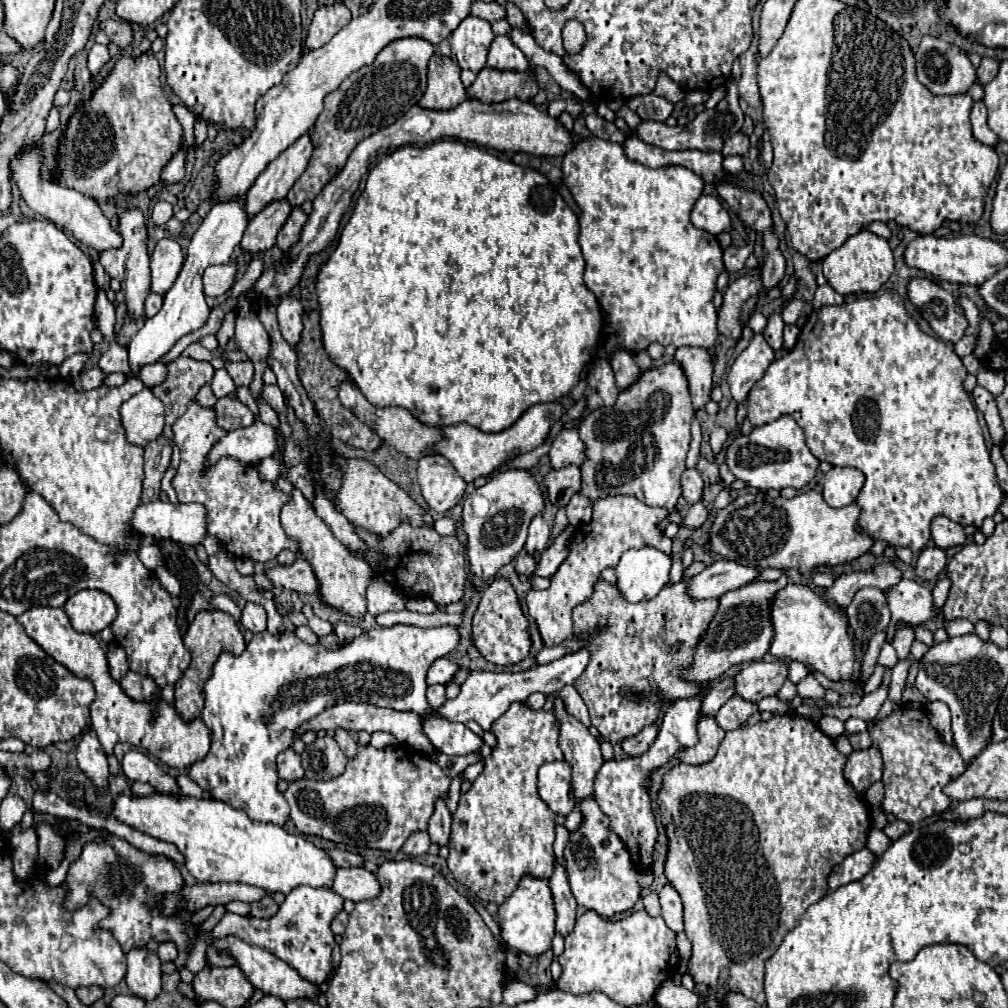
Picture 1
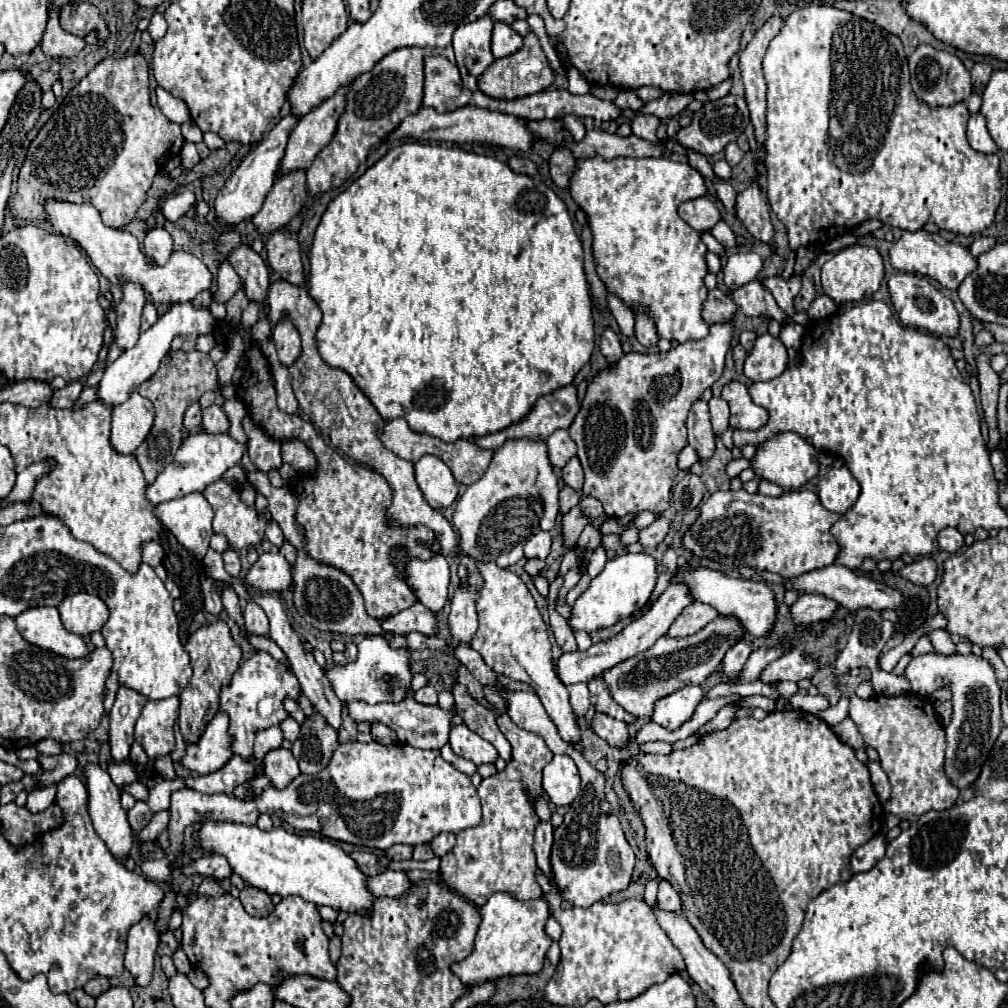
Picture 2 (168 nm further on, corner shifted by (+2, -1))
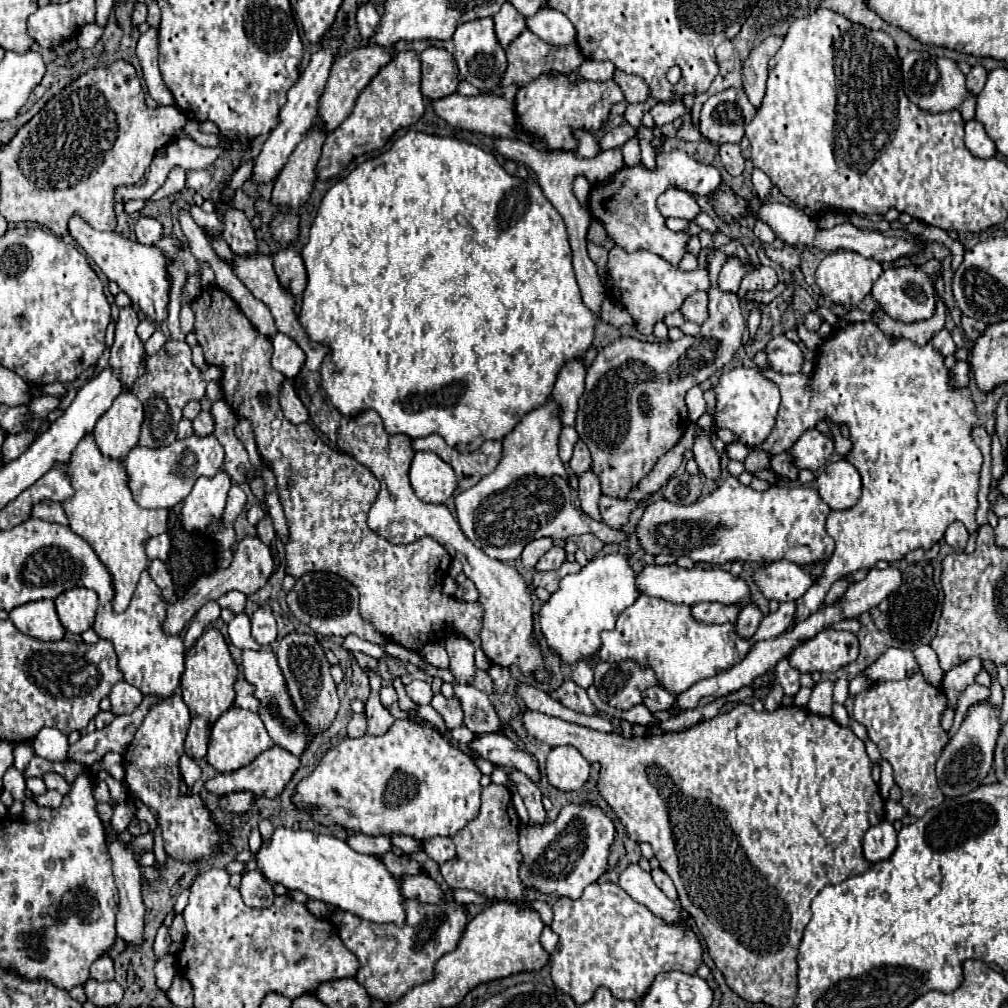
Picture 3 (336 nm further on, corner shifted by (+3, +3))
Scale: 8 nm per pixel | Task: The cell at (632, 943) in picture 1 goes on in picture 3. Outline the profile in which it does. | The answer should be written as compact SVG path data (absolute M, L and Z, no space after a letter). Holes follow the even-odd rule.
M595 882L585 888L579 900L559 898L553 912L555 918L551 930L559 936L559 944L551 954L551 980L555 988L569 994L579 1006L591 1000L593 992L601 986L609 988L617 1000L637 1002L657 974L671 970L695 974L697 966L703 964L703 950L697 934L691 928L685 930L681 926L667 926L663 920L657 920L657 916L653 916L643 904L637 904L619 884Z

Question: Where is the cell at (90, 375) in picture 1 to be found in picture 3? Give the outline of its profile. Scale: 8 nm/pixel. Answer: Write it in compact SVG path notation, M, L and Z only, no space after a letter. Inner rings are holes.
M39 396L29 402L29 410L33 412L35 418L45 418L59 404L61 404L61 396Z

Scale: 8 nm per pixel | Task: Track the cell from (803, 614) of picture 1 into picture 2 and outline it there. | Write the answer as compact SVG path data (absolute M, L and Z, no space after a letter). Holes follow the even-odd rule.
M678 568L670 584L686 584L690 598L694 602L710 604L714 606L722 616L732 616L736 618L748 634L752 636L766 636L766 632L774 626L774 616L776 616L776 600L774 592L766 582L756 582L756 580L738 580L734 576L722 574L712 568Z

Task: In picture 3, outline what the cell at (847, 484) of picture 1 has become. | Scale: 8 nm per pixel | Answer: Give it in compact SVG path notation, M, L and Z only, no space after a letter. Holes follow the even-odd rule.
M837 460L825 466L817 476L819 496L833 510L847 510L857 504L861 496L861 476L847 460Z

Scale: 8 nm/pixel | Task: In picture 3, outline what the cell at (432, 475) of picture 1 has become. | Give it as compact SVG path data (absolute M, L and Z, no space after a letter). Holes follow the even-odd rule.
M415 452L409 478L417 498L429 504L447 502L457 488L453 468L435 452Z

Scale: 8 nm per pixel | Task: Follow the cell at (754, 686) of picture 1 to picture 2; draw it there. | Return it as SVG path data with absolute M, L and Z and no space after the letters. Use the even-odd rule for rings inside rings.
M792 650L786 656L782 656L766 666L766 670L762 672L762 682L774 684L774 682L782 682L782 680L792 680L792 682L800 682L804 678L810 680L816 674L818 666L820 664L814 658L806 656L800 650Z

